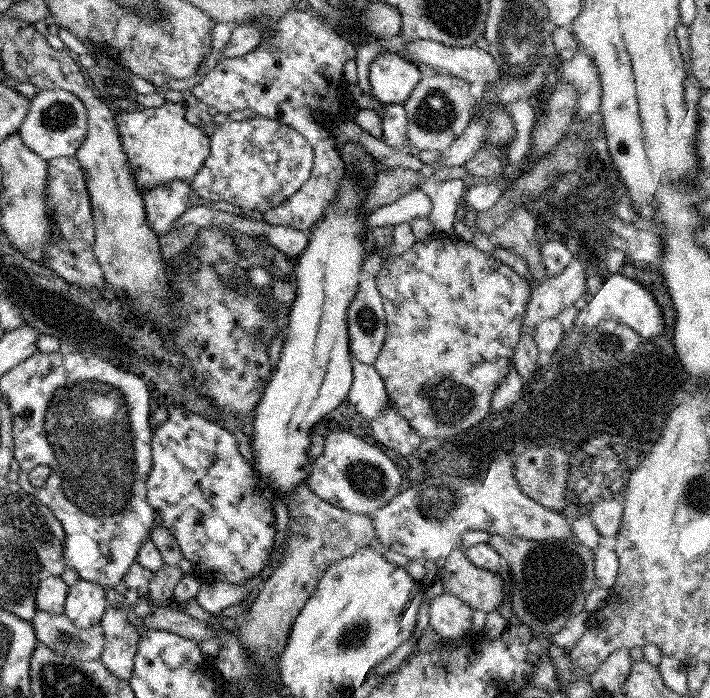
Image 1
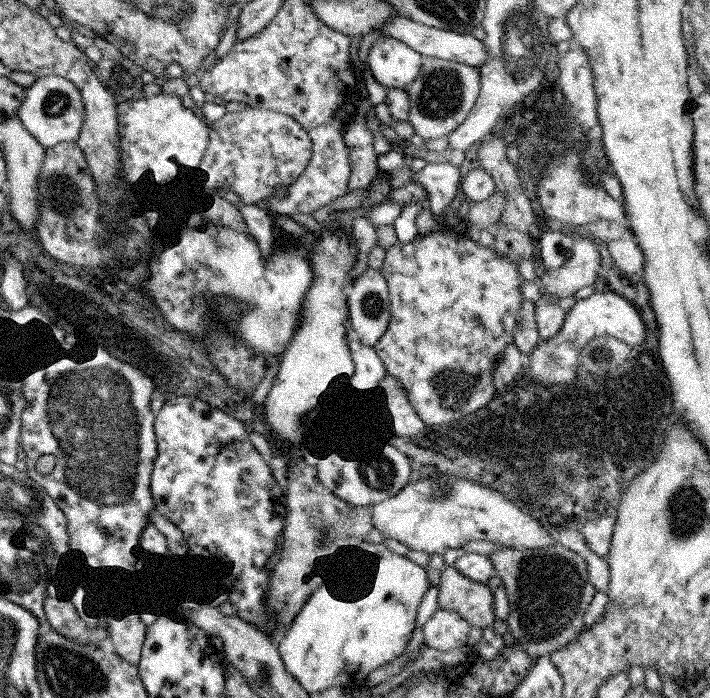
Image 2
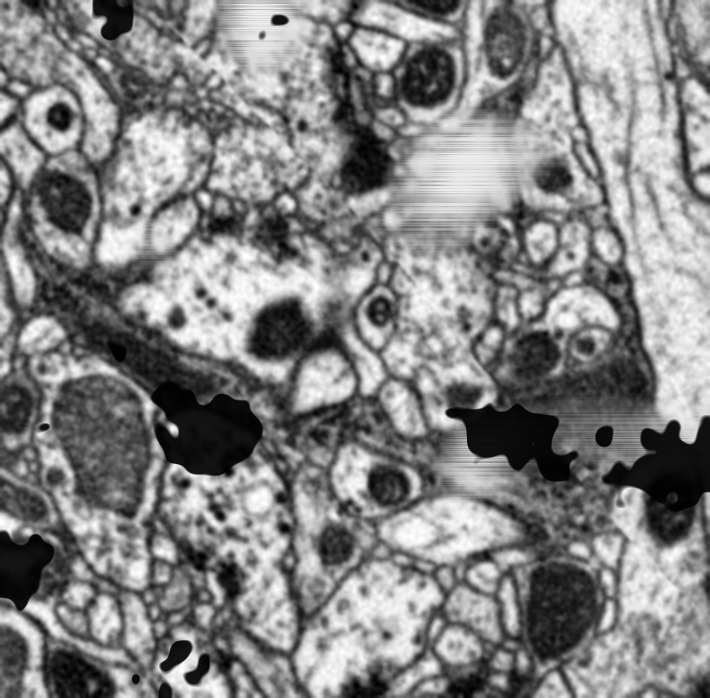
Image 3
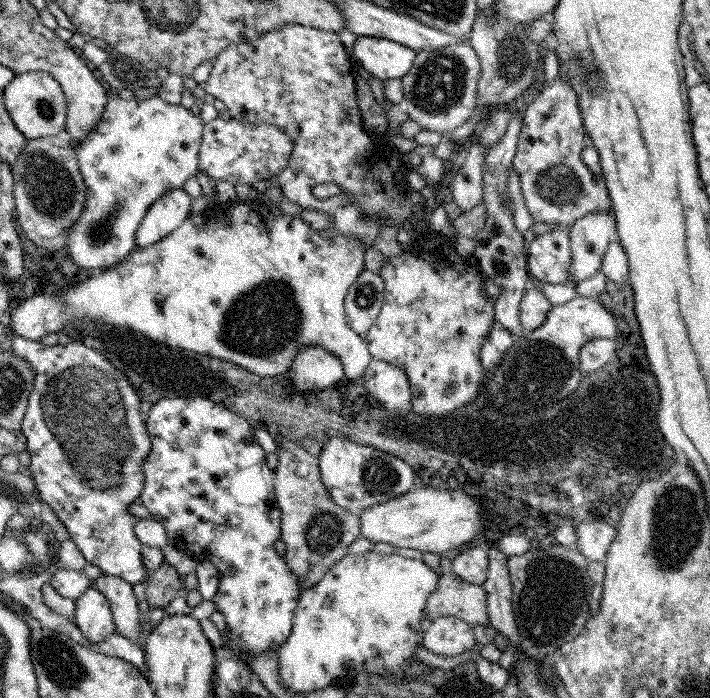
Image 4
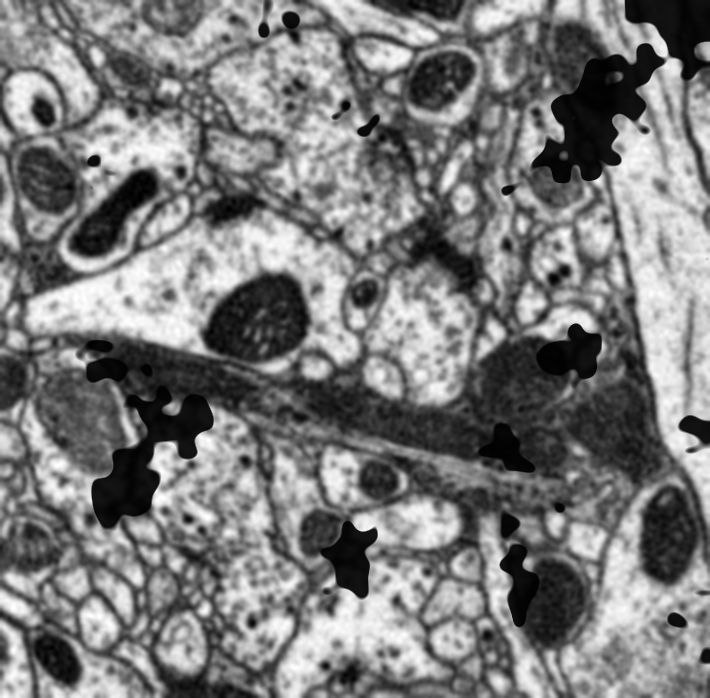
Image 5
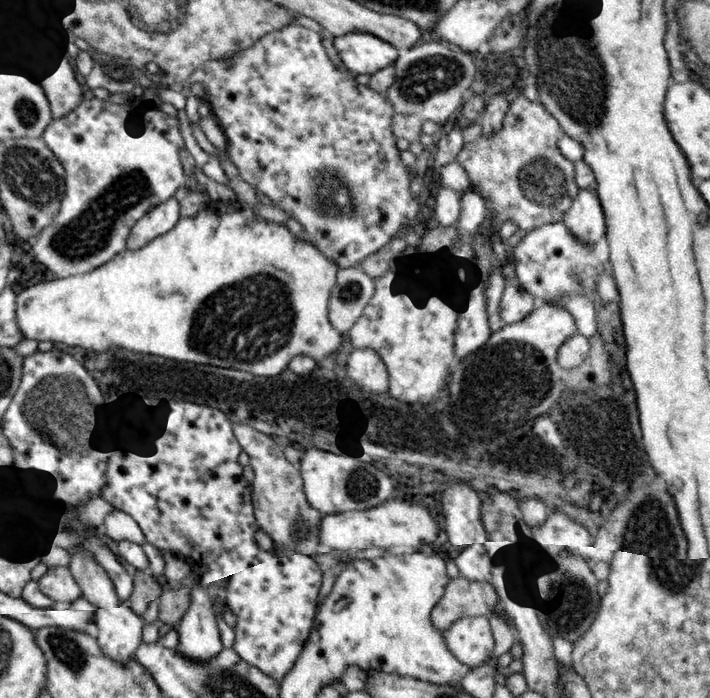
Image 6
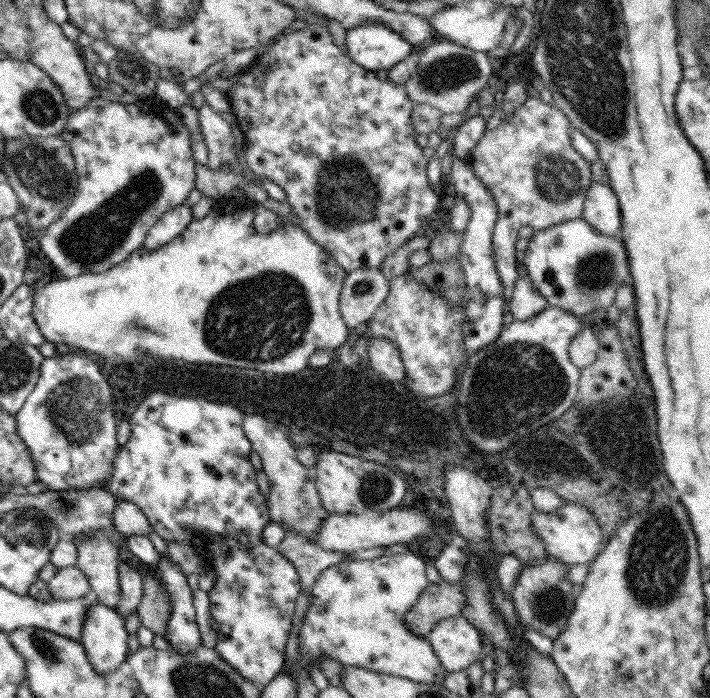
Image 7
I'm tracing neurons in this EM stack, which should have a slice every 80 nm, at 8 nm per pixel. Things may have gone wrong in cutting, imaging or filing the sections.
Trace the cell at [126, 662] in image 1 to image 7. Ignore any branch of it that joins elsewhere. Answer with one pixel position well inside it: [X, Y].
[99, 560]

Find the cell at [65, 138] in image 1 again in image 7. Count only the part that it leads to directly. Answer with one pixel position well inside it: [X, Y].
[26, 103]

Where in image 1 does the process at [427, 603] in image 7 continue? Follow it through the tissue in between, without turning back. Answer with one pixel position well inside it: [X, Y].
[482, 591]

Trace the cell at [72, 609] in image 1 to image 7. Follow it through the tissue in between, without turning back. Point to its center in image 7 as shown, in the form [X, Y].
[105, 637]

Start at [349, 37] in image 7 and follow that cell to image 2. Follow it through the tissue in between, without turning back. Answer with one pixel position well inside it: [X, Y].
[394, 67]

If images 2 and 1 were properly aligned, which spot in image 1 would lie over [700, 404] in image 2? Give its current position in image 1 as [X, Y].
[706, 393]

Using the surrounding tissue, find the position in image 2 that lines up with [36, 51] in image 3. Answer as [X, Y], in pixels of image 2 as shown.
[25, 40]

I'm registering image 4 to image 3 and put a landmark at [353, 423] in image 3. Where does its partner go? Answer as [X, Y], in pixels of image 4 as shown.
[342, 412]

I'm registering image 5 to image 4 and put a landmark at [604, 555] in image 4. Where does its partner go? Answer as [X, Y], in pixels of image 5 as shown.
[604, 555]

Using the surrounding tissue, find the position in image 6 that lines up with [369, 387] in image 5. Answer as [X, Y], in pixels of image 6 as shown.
[354, 388]

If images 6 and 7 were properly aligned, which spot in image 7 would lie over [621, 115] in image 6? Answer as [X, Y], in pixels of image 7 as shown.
[636, 114]

